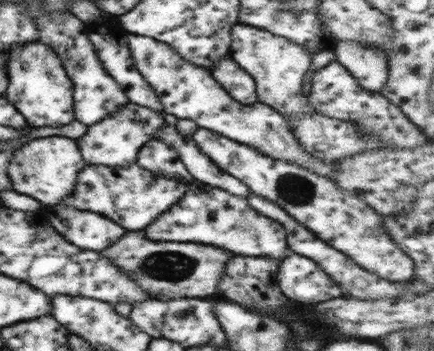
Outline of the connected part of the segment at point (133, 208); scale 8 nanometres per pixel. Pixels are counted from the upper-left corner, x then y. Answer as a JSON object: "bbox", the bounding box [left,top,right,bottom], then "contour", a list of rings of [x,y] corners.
{"bbox":[53,163,189,232],"contour":[[[137,163],[125,167],[115,167],[115,169],[105,165],[87,164],[85,169],[79,171],[75,188],[77,189],[69,197],[63,197],[58,205],[53,205],[53,209],[55,209],[55,206],[74,207],[75,209],[83,209],[93,213],[103,213],[105,217],[109,217],[111,221],[119,223],[120,227],[131,232],[144,231],[149,223],[153,223],[163,211],[167,211],[171,205],[175,205],[183,197],[183,193],[189,189],[186,183],[177,183],[177,180],[165,179],[165,177],[153,175],[152,172],[143,169]]]}

